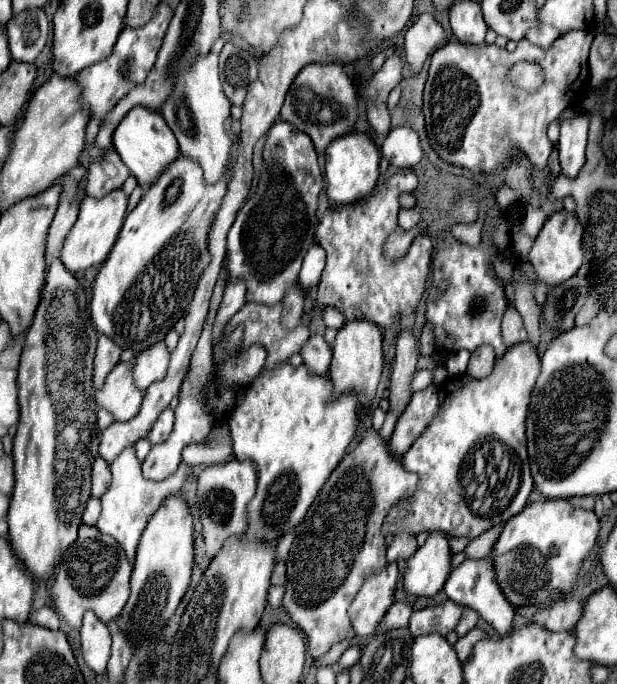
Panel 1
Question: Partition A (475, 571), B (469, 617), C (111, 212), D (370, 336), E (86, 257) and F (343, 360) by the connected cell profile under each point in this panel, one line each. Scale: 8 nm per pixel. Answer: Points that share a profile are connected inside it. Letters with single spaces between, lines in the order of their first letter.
A
B
C E
D F

